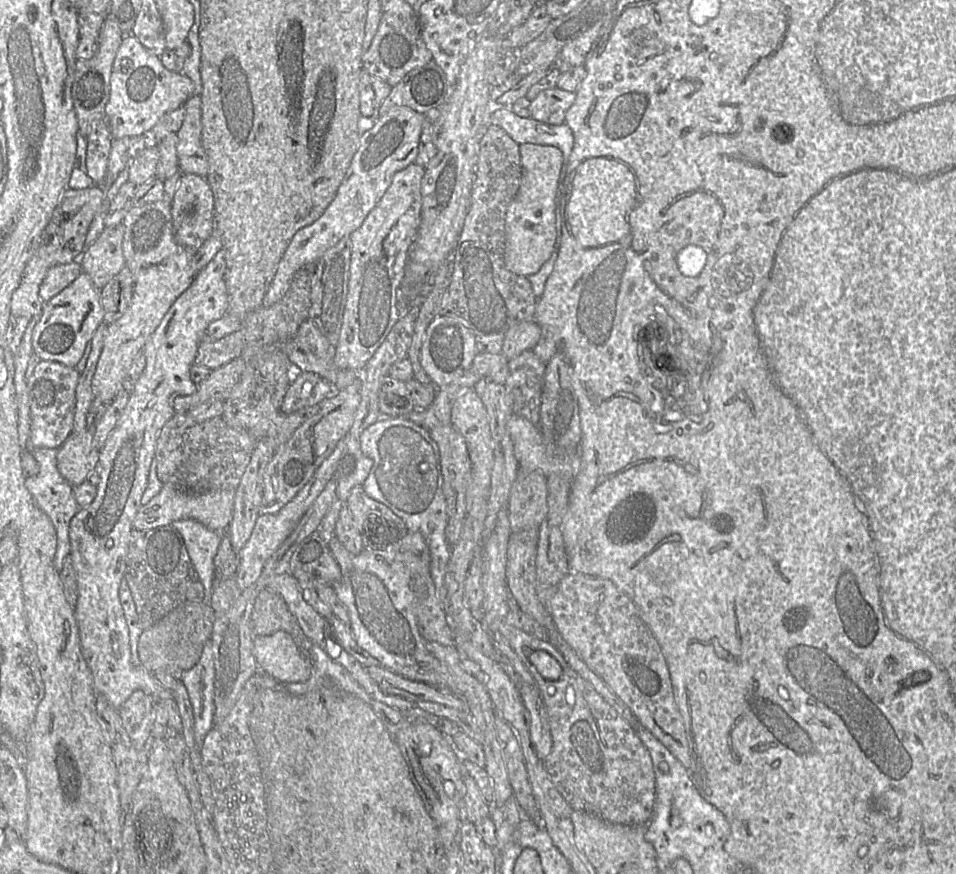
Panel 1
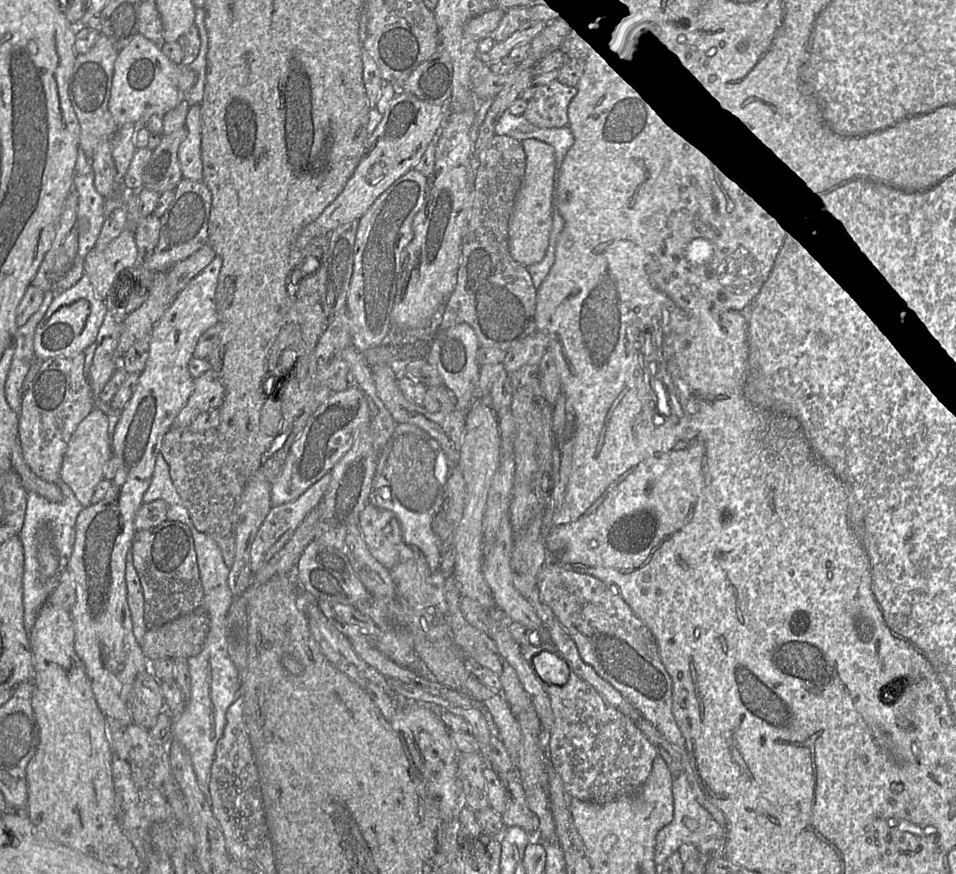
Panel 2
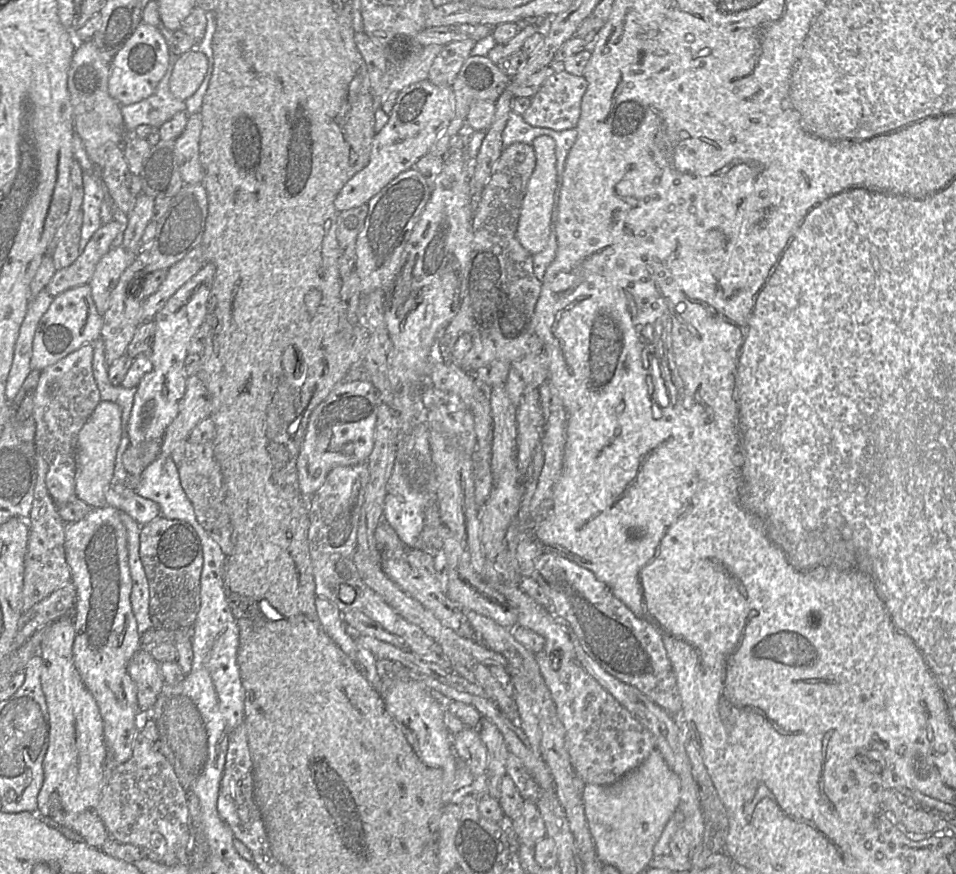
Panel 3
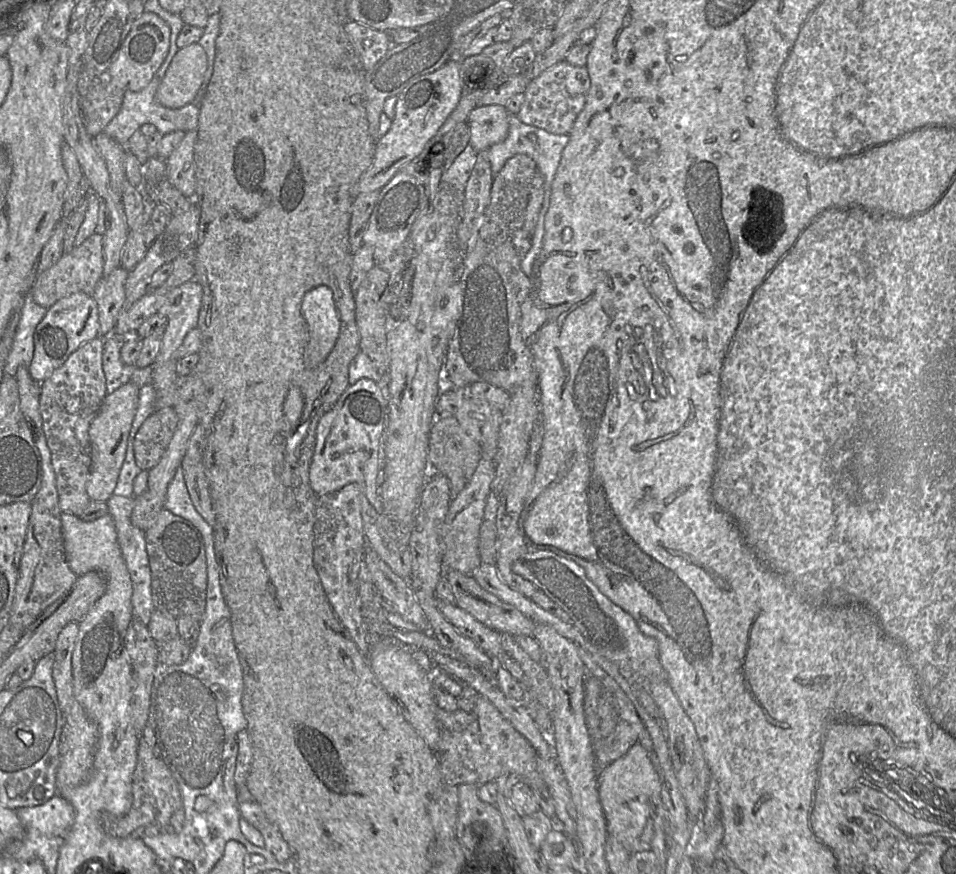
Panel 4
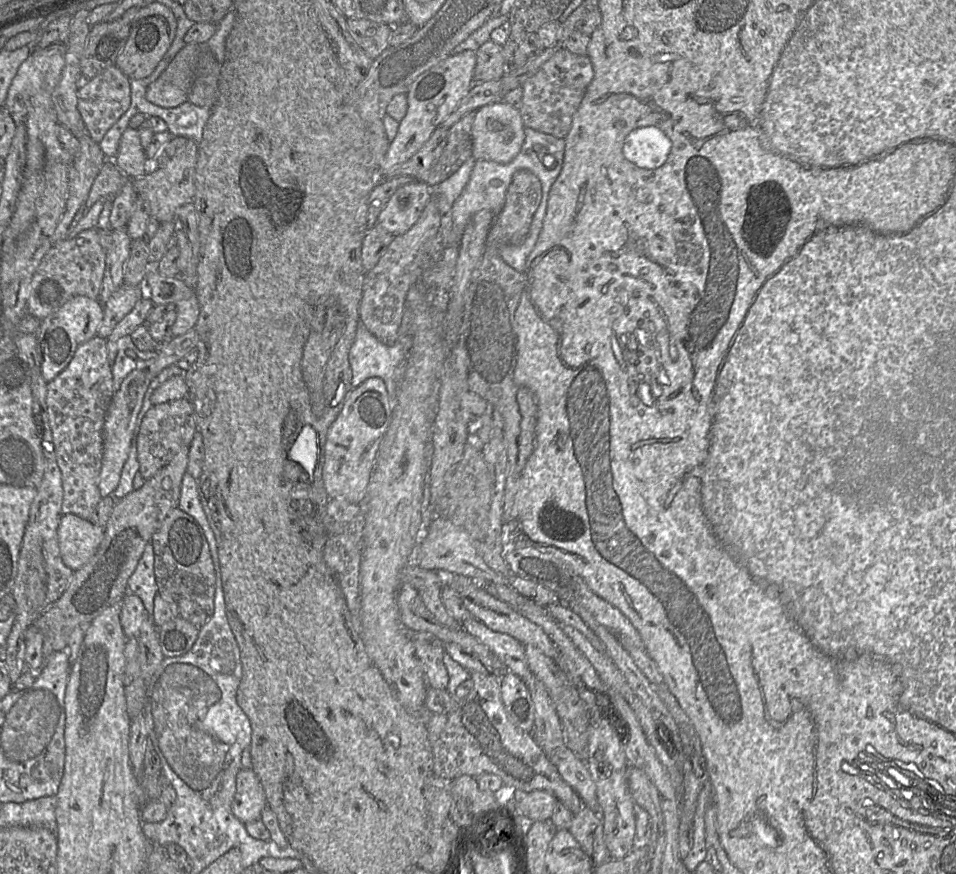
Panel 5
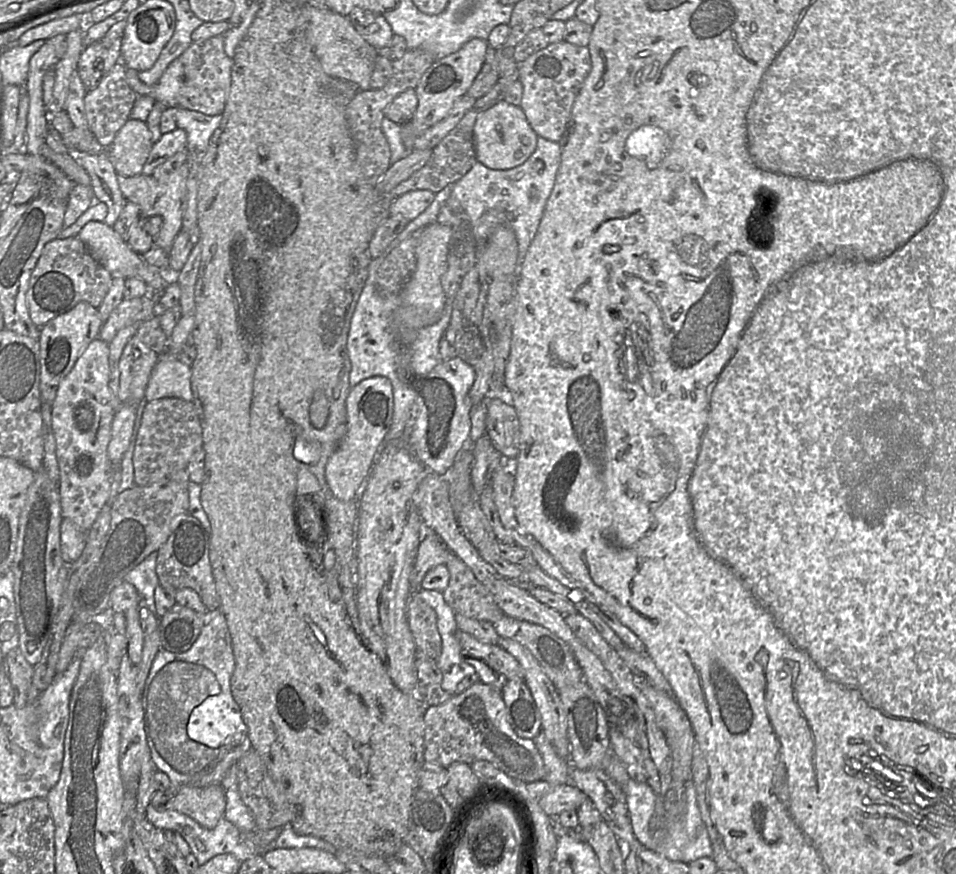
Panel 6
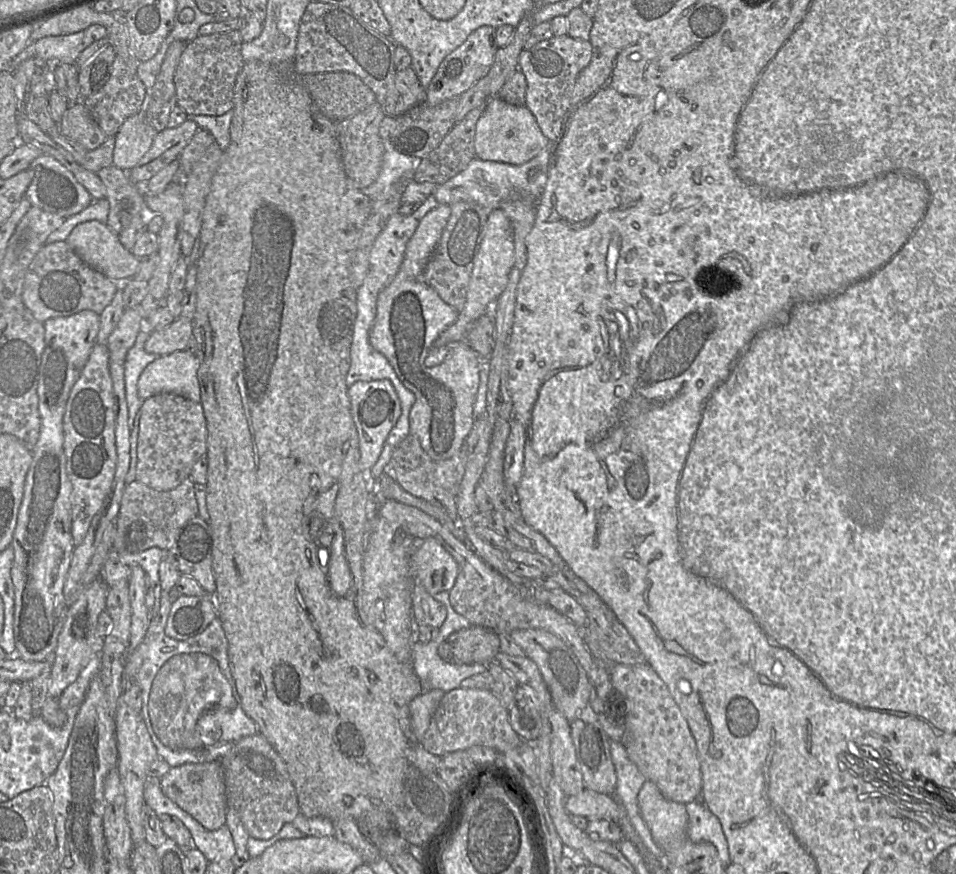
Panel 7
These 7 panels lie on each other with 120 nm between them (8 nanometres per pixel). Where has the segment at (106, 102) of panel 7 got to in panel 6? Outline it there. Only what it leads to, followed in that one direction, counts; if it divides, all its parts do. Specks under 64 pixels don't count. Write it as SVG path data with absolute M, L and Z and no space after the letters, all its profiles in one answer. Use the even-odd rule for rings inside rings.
M120 54L120 60L101 79L98 86L93 90L87 91L84 96L85 116L89 130L102 148L107 149L110 147L118 130L129 119L137 97L138 95L127 83L126 66Z

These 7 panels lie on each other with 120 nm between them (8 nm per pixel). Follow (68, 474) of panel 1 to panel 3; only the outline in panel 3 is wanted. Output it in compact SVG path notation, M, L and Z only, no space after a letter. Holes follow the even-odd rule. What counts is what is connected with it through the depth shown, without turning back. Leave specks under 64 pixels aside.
M101 401L77 435L75 495L93 508L106 505L104 493L112 484L117 450L123 434L121 407L115 402Z

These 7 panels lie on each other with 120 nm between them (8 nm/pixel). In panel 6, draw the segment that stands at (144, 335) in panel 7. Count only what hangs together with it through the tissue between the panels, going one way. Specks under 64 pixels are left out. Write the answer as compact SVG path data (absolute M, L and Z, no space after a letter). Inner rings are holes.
M137 335L125 345L119 361L119 397L122 404L137 406L145 398L145 390L151 372L160 360L160 353L147 347ZM138 349L140 357L134 361L133 351Z

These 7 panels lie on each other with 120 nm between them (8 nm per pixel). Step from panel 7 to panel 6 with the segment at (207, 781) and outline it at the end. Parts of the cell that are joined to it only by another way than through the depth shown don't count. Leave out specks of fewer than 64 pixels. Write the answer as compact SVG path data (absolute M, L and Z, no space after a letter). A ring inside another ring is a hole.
M221 784L171 786L166 790L156 790L149 804L158 811L176 810L190 816L202 827L212 829L224 817L226 798Z

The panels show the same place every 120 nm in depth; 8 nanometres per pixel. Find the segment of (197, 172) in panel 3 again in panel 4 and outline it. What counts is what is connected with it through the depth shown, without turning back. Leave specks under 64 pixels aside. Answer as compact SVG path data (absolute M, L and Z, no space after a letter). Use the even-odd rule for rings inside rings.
M197 129L186 132L166 163L168 181L189 199L194 199L196 189L194 147L197 137Z

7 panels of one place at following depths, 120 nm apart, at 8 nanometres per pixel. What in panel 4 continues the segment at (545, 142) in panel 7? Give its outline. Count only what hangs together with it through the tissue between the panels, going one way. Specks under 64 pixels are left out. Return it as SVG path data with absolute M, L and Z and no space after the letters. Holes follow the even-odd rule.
M503 105L475 107L468 116L470 144L477 153L503 141L509 131L509 111Z

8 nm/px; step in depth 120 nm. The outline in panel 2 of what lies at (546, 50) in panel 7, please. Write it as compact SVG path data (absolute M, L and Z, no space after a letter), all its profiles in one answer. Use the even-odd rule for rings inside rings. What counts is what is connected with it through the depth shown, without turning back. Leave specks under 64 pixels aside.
M558 79L541 85L528 101L523 116L539 128L568 126L568 106L577 92L576 86L567 86Z

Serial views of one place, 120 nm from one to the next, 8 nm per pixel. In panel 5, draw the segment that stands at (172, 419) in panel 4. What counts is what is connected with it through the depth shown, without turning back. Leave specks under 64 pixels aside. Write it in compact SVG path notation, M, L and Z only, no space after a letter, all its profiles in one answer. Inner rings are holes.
M186 398L152 405L141 421L136 441L139 472L142 477L145 480L153 477L167 465L181 449L189 448L196 432L198 431L194 412Z

